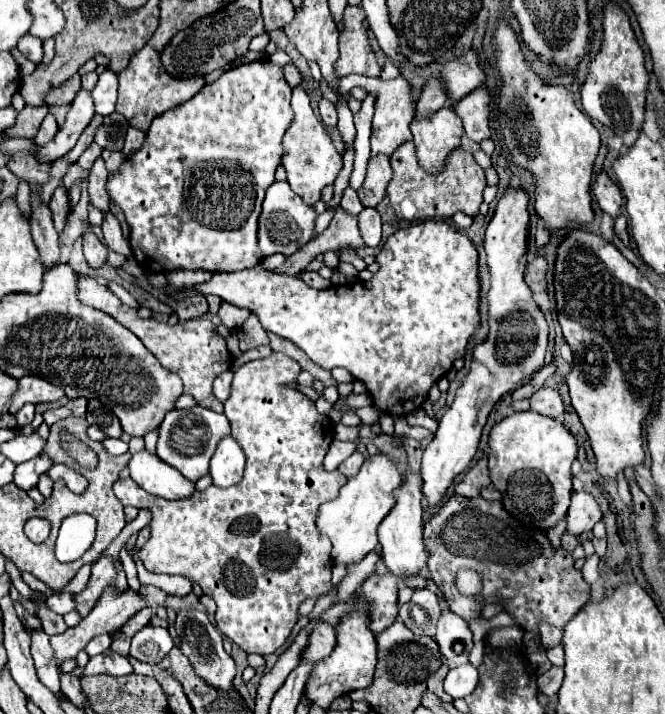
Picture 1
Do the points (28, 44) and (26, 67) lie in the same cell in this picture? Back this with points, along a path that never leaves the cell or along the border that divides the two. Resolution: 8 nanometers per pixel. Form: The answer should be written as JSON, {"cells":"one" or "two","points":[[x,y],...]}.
{"cells":"two","points":[[17,48],[22,52],[22,55],[24,55],[26,59],[29,59],[30,61],[32,61],[32,63],[35,63],[37,66]]}

